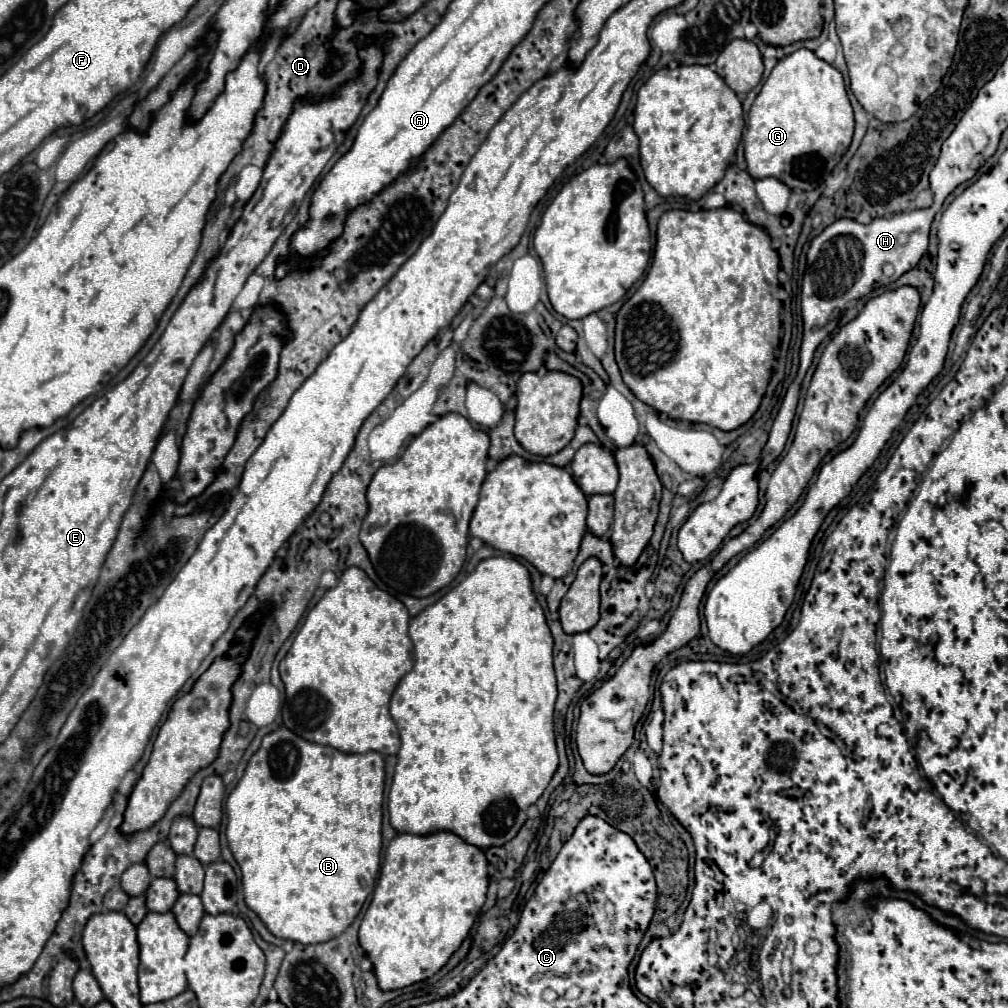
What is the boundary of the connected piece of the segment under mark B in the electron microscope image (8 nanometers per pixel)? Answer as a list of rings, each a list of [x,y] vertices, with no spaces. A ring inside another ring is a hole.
[[[279,727],[277,731],[263,737],[259,751],[249,759],[241,781],[229,793],[225,809],[227,809],[227,841],[229,841],[231,853],[233,853],[237,865],[241,869],[241,885],[243,885],[245,903],[251,911],[257,913],[257,917],[265,923],[265,927],[275,937],[289,939],[289,941],[303,943],[303,945],[313,945],[313,943],[323,943],[323,941],[335,939],[355,921],[365,899],[373,893],[375,879],[377,879],[377,873],[379,873],[381,843],[383,843],[383,839],[381,839],[383,781],[385,781],[385,763],[383,763],[383,757],[375,751],[369,751],[369,753],[363,753],[363,755],[341,753],[333,747],[323,747],[323,745],[305,741],[299,735],[287,731],[287,727]]]

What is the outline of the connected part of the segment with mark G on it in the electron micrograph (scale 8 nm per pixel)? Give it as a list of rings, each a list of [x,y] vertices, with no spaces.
[[[799,49],[783,57],[771,71],[761,93],[753,101],[742,135],[746,171],[753,179],[775,177],[791,189],[817,189],[845,155],[853,137],[853,109],[847,99],[841,73],[815,57],[809,49]]]

